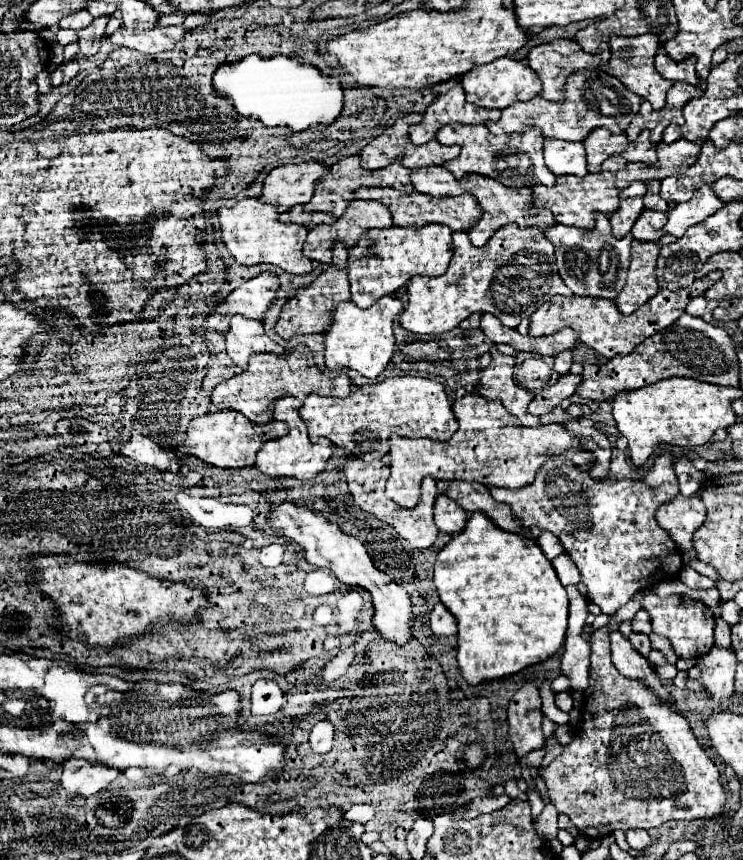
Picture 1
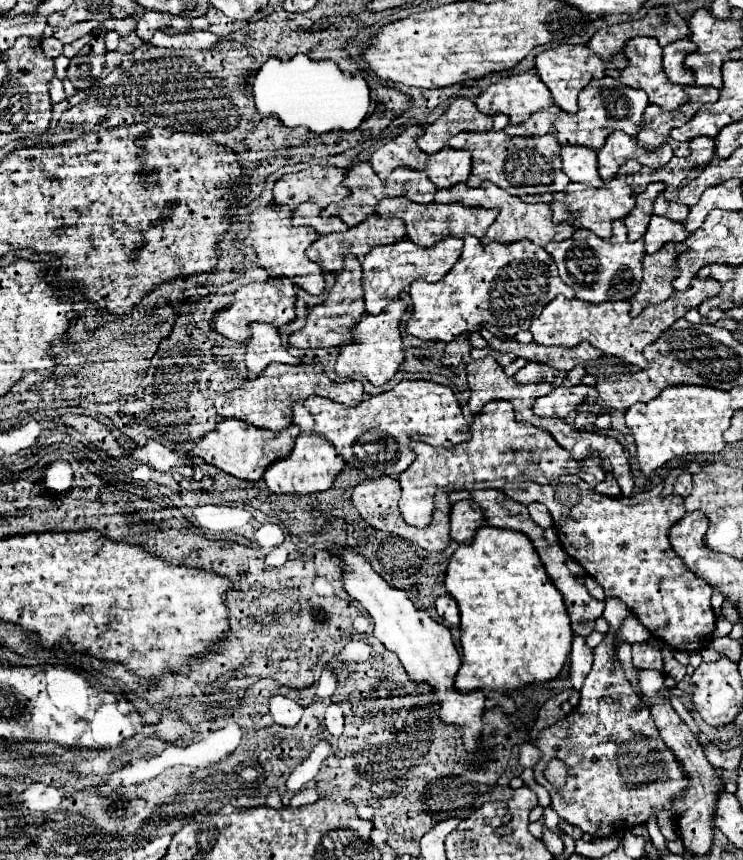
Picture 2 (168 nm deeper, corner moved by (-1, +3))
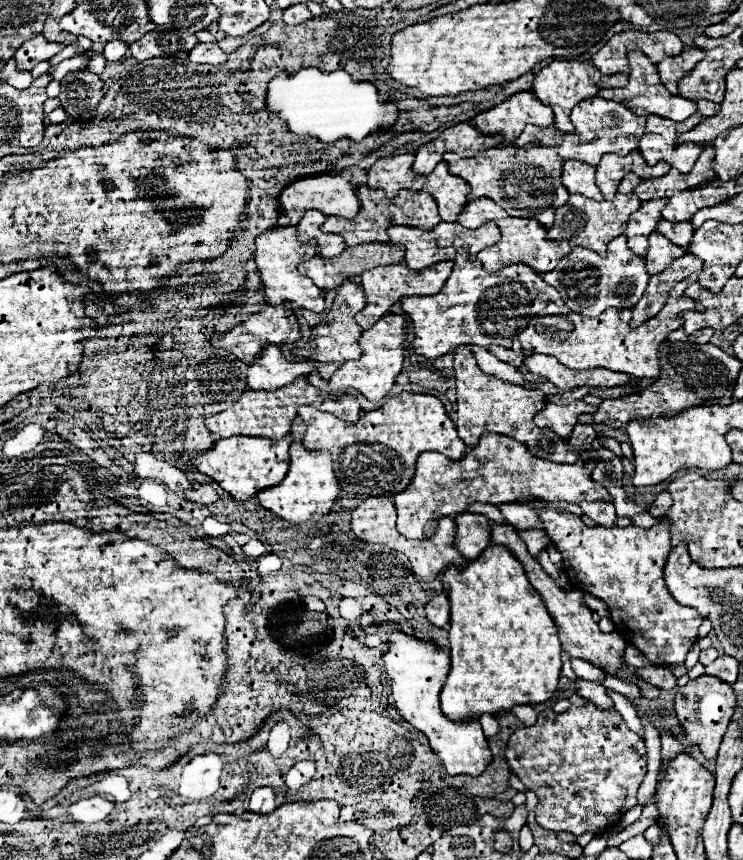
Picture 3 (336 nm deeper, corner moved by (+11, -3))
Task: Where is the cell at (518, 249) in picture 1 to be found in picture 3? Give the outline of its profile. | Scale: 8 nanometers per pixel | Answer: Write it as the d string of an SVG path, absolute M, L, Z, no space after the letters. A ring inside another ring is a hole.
M460 249L454 259L452 275L444 289L436 295L404 297L402 309L408 313L414 327L414 341L410 349L428 359L436 359L460 345L502 345L510 347L512 341L526 329L530 317L546 309L548 301L564 305L564 299L556 289L542 281L526 263L508 265L496 273L488 273L480 261L470 261L468 253Z

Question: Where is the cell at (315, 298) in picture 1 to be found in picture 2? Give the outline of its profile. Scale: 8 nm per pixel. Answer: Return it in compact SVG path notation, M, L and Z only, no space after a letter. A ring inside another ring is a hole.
M338 279L328 295L328 301L318 307L310 307L306 327L290 335L290 345L298 349L318 349L318 347L342 347L344 343L352 343L356 341L356 337L352 335L352 327L360 323L364 313L366 309L364 309L362 281L344 283L342 279Z

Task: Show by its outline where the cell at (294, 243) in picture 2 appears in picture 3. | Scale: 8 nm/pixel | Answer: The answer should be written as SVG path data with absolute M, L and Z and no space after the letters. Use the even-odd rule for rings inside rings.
M274 227L264 231L262 235L256 237L256 253L254 253L254 263L256 271L260 275L260 281L264 285L266 301L270 305L278 305L280 301L294 301L298 307L310 309L310 311L324 311L324 297L320 289L304 275L298 273L298 263L316 255L316 245L310 243L300 243L296 239L296 229L294 227Z

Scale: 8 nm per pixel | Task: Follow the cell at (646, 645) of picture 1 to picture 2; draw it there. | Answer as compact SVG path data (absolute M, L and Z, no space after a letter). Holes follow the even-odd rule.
M634 643L632 645L632 659L636 669L654 669L664 673L664 661L656 647L648 643Z

